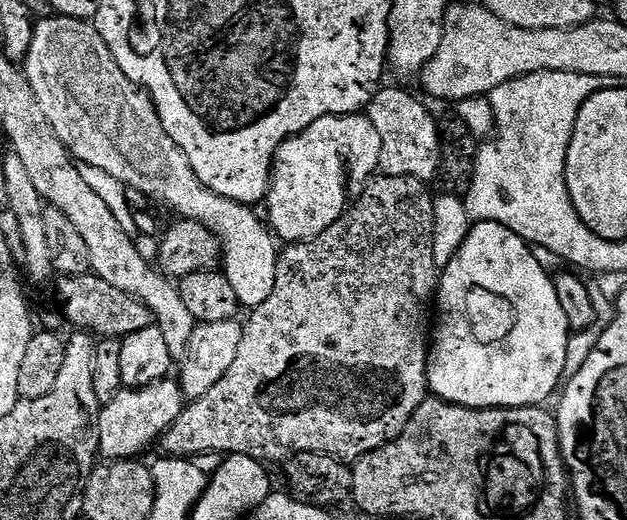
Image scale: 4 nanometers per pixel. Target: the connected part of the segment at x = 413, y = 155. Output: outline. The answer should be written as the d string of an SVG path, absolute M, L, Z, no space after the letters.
M383 86L372 97L368 108L368 118L376 125L376 133L380 133L380 161L378 166L381 174L392 177L412 177L430 181L438 174L438 162L442 156L442 139L438 136L438 119L430 116L430 111L414 95L401 91L398 87Z

